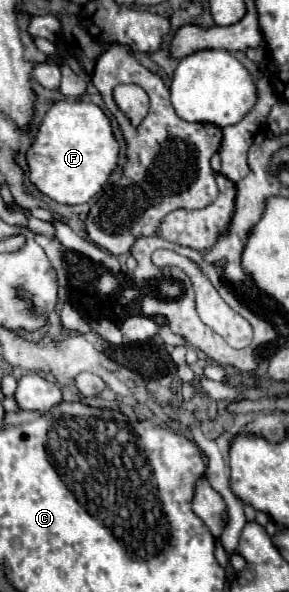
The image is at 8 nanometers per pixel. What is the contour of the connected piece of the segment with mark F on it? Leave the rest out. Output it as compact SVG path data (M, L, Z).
M57 101L41 121L37 137L27 151L29 179L57 203L79 205L91 201L117 169L119 143L103 109L87 101Z

